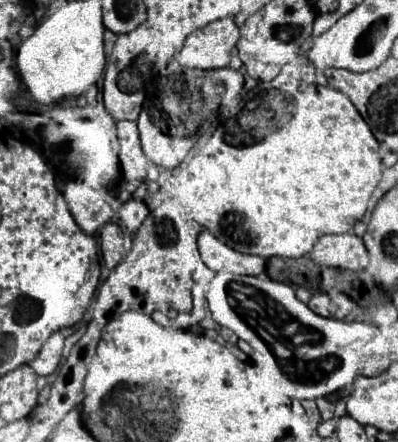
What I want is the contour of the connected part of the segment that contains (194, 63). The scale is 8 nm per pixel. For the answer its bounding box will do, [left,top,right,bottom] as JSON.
[176,19,240,69]

